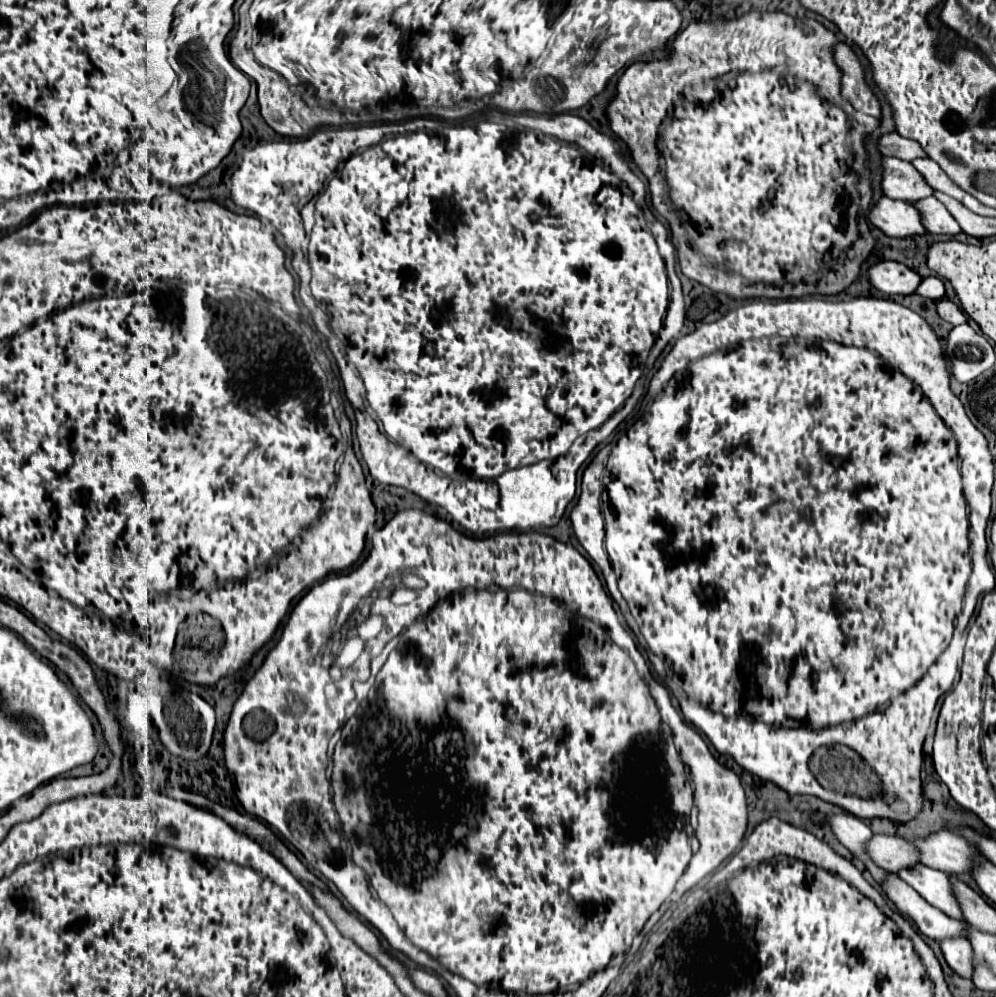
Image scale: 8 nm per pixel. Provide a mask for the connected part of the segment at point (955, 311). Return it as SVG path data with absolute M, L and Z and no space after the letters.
M948 299L938 301L938 315L944 321L950 321L952 325L960 325L960 323L966 323L968 321L968 315L960 309L960 305L956 305L956 303L948 301Z

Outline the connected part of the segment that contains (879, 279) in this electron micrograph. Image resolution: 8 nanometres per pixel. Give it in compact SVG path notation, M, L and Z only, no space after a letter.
M882 261L870 267L870 281L886 295L912 295L922 283L922 277L898 261Z

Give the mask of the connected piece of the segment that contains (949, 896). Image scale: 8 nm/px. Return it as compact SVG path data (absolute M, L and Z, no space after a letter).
M914 865L914 869L902 869L898 877L904 879L910 887L914 887L930 905L944 911L948 917L962 919L960 903L944 871L930 869L926 865Z

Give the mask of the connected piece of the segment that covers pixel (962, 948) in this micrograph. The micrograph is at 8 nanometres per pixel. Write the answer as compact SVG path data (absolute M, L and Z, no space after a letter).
M950 939L950 941L940 941L940 949L942 949L950 969L954 973L958 973L960 977L972 981L972 975L974 975L972 945L966 939Z

